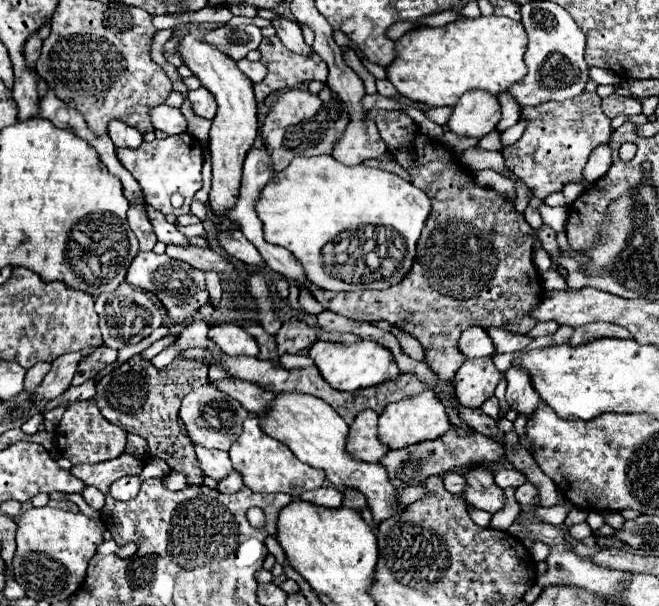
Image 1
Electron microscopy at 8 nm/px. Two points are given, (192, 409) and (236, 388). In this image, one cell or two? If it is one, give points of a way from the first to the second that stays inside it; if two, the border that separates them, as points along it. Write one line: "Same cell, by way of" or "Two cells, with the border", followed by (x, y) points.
Two cells, with the border (209, 382), (240, 403), (252, 415)

